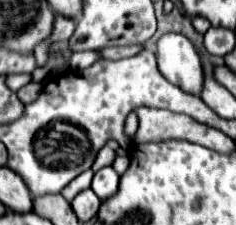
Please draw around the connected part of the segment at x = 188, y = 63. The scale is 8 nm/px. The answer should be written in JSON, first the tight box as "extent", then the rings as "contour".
{"extent":[157,32,203,96],"contour":[[[167,32],[159,38],[157,66],[161,74],[181,90],[187,90],[195,96],[201,94],[203,68],[191,40],[183,34]]]}

